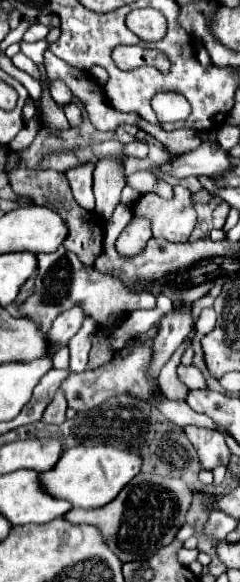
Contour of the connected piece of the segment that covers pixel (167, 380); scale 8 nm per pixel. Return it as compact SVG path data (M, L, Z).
M185 338L160 371L158 377L159 386L170 400L185 400L187 397L188 388L179 380L177 367L181 364L181 357L189 346L191 346L191 343Z

